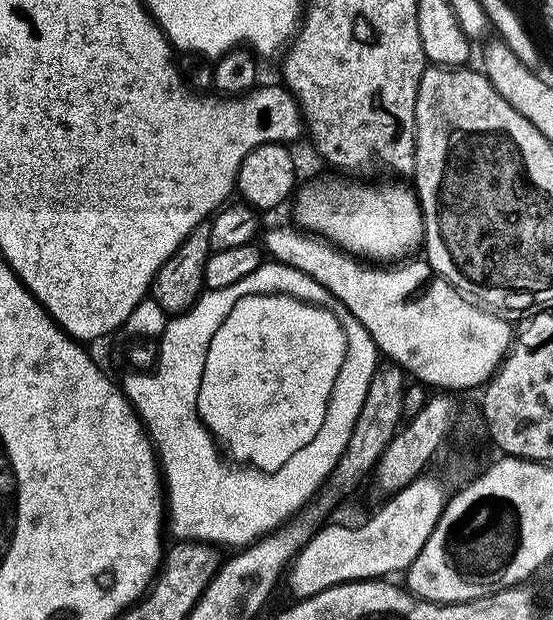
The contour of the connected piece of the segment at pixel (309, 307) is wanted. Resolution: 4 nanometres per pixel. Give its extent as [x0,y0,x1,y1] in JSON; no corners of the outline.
[122,286,379,546]

